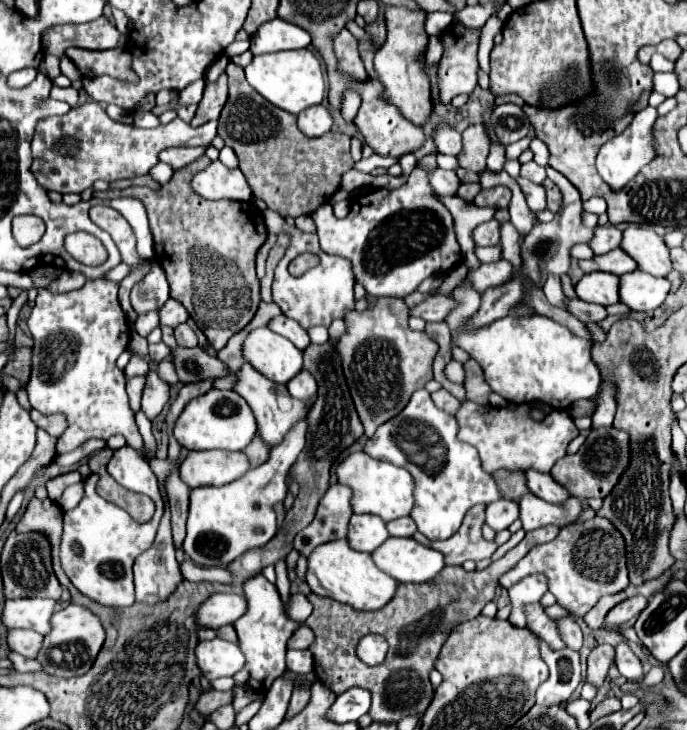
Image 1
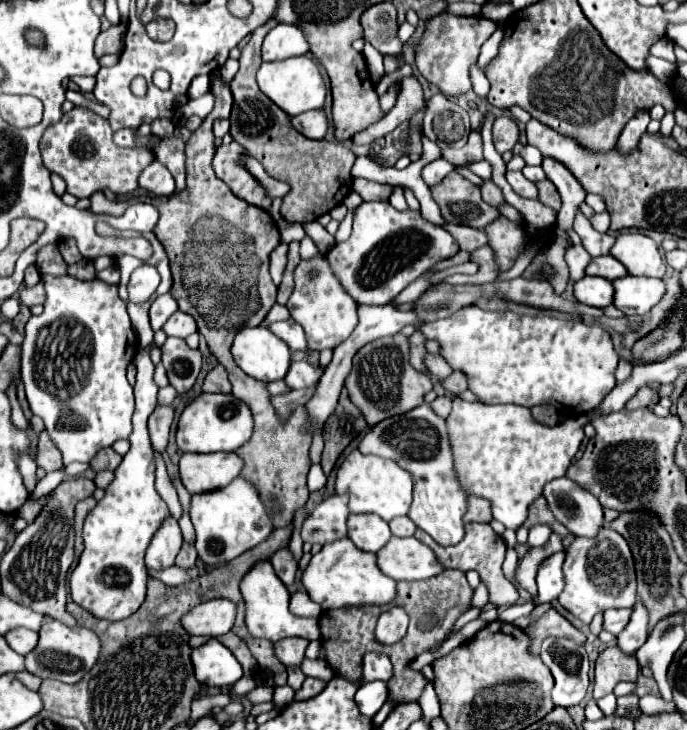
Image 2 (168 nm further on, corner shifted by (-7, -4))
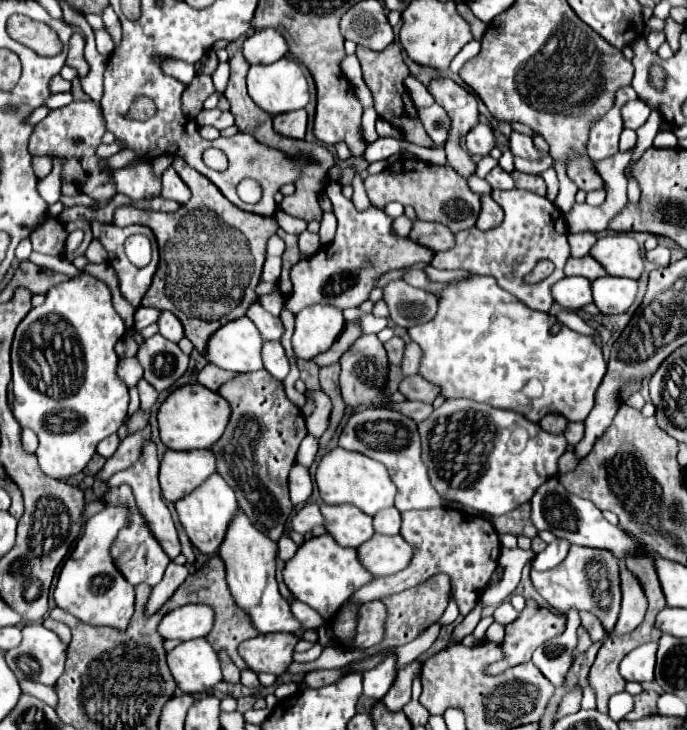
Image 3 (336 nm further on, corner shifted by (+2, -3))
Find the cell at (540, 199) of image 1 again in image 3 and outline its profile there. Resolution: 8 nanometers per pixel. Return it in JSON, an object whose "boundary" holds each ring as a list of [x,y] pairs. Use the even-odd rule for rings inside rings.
{"boundary":[[[494,167],[488,175],[486,181],[490,183],[492,189],[514,189],[514,179],[510,173],[506,173],[502,167]]]}

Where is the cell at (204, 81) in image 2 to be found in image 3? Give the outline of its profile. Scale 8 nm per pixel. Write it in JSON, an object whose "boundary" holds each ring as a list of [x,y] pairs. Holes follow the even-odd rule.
{"boundary":[[[166,61],[164,71],[168,71],[174,79],[182,81],[184,85],[190,85],[190,81],[196,77],[196,69],[194,69],[194,65],[184,63],[184,61],[170,61],[170,63]]]}

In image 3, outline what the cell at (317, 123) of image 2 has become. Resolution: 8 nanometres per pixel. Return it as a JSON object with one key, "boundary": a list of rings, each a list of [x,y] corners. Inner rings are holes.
{"boundary":[[[298,109],[298,111],[290,111],[290,113],[282,113],[274,117],[274,129],[284,137],[304,139],[306,125],[308,125],[306,109]]]}

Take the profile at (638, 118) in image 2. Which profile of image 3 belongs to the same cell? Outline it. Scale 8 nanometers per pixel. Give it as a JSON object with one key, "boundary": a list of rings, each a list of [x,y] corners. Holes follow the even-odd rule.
{"boundary":[[[622,87],[616,93],[614,107],[592,127],[590,141],[588,141],[588,157],[592,161],[602,161],[606,157],[612,157],[618,153],[618,139],[624,131],[624,119],[622,119],[622,107],[628,101],[638,99],[636,91],[632,87]]]}

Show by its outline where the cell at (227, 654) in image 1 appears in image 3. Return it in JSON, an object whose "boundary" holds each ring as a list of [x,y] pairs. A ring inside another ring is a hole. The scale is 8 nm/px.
{"boundary":[[[206,639],[184,641],[168,653],[170,671],[184,693],[206,693],[222,683],[222,667]]]}

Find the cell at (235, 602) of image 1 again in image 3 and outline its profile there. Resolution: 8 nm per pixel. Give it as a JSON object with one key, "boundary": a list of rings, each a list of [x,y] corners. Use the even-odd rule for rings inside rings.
{"boundary":[[[184,605],[170,611],[158,625],[158,631],[164,639],[190,641],[206,637],[214,627],[214,609],[210,605]]]}

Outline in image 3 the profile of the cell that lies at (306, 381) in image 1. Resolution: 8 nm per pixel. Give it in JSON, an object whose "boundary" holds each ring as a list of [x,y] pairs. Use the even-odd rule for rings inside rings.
{"boundary":[[[266,341],[264,343],[262,361],[264,361],[266,371],[278,381],[284,381],[286,375],[290,373],[290,361],[284,353],[284,347],[278,341]]]}

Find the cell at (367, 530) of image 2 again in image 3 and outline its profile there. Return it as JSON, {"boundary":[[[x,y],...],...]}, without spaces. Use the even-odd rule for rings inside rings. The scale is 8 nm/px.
{"boundary":[[[324,505],[324,527],[342,547],[360,547],[374,535],[372,517],[366,517],[358,507],[350,505]]]}

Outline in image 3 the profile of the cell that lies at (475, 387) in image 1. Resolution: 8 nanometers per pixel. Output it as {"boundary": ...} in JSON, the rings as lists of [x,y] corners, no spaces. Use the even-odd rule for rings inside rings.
{"boundary":[[[414,375],[414,377],[406,377],[400,385],[400,391],[412,399],[412,401],[426,401],[432,403],[436,399],[436,395],[440,393],[440,387],[426,381],[422,375]]]}

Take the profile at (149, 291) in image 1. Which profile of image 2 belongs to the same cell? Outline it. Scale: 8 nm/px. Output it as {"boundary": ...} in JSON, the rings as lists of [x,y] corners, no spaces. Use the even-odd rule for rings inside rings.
{"boundary":[[[171,292],[163,294],[163,296],[157,296],[153,302],[151,302],[151,308],[149,308],[149,322],[151,322],[151,328],[157,332],[165,322],[167,318],[177,310],[177,304],[171,296]]]}

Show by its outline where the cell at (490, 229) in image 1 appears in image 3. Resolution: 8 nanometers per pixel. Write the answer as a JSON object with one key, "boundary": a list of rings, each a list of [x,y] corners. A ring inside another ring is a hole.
{"boundary":[[[408,207],[408,217],[414,221],[414,227],[410,231],[410,239],[418,241],[420,245],[430,247],[432,251],[448,251],[450,247],[454,247],[454,233],[448,227],[442,227],[442,223],[420,221],[414,215],[412,207]]]}

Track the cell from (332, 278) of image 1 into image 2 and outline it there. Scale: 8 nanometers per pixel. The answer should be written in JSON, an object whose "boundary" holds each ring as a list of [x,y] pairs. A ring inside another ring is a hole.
{"boundary":[[[317,256],[309,262],[301,262],[295,268],[295,290],[287,302],[287,308],[291,312],[291,318],[303,326],[307,336],[307,348],[309,350],[325,350],[339,346],[357,324],[357,304],[339,288],[339,280],[335,280],[325,256]],[[309,272],[315,272],[313,278],[309,278]]]}

